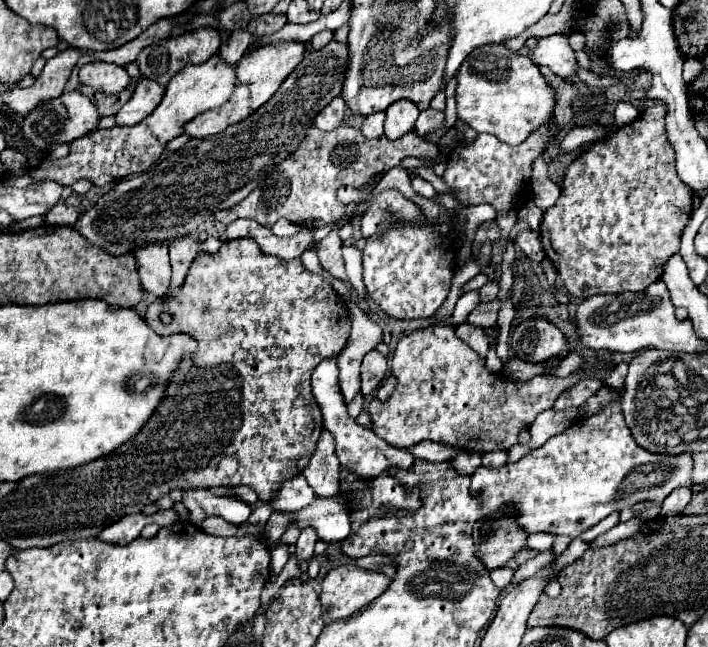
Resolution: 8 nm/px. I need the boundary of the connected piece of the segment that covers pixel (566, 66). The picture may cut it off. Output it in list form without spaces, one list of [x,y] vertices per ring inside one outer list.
[[[554,34],[554,36],[540,38],[536,48],[532,48],[528,56],[534,64],[550,68],[560,78],[570,78],[578,70],[576,54],[568,44],[566,34]]]

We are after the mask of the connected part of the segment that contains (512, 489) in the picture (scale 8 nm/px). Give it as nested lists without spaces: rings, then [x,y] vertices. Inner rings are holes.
[[[620,402],[610,404],[590,418],[574,422],[566,432],[552,436],[544,446],[532,450],[516,464],[504,464],[500,468],[480,466],[472,474],[470,488],[484,500],[484,516],[496,512],[500,506],[514,502],[514,514],[518,514],[520,526],[526,532],[552,532],[576,538],[582,530],[598,524],[610,512],[620,512],[622,508],[634,506],[640,500],[662,502],[674,488],[692,488],[692,454],[654,454],[638,446],[622,418]]]

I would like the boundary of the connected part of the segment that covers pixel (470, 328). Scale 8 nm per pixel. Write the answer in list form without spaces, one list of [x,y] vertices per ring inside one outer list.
[[[468,323],[456,325],[456,335],[462,342],[466,342],[480,358],[486,358],[488,354],[488,336],[484,328],[478,328]]]

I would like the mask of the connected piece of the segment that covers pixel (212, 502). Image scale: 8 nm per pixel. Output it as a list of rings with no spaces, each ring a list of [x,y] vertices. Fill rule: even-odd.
[[[206,488],[182,490],[182,504],[188,508],[192,522],[200,524],[206,516],[222,516],[232,524],[242,524],[250,516],[250,506],[236,496],[214,496]]]

